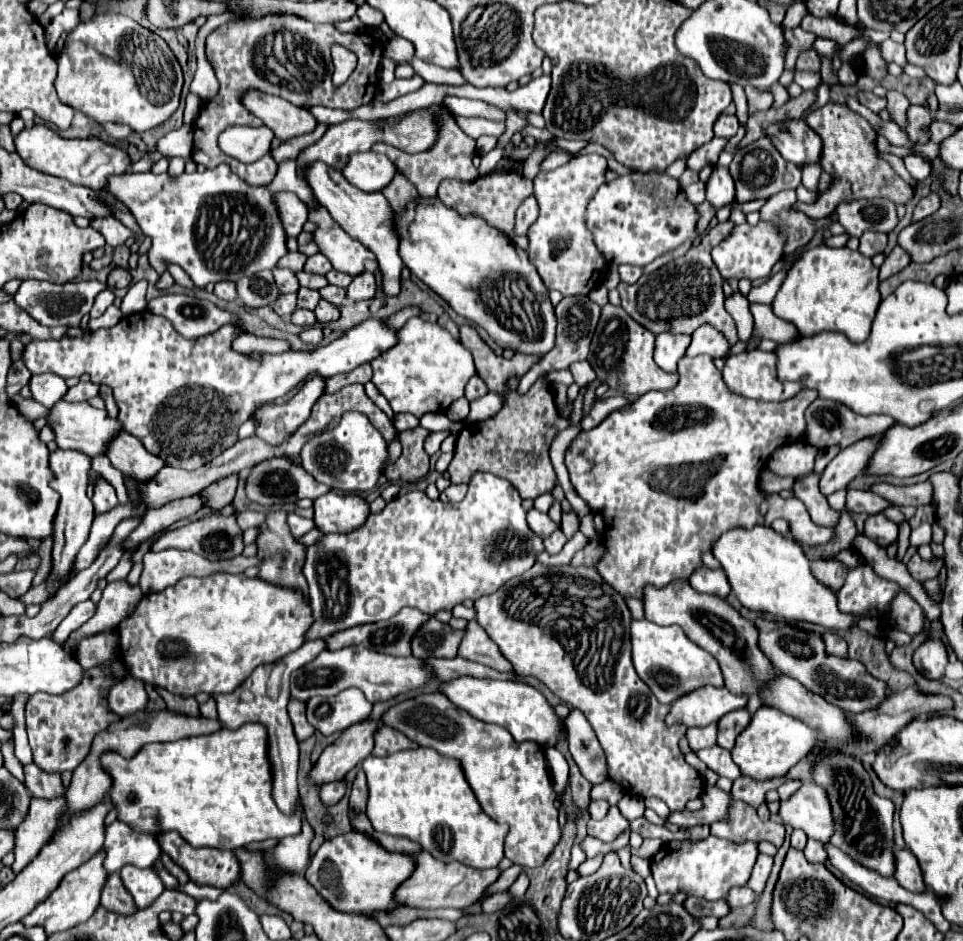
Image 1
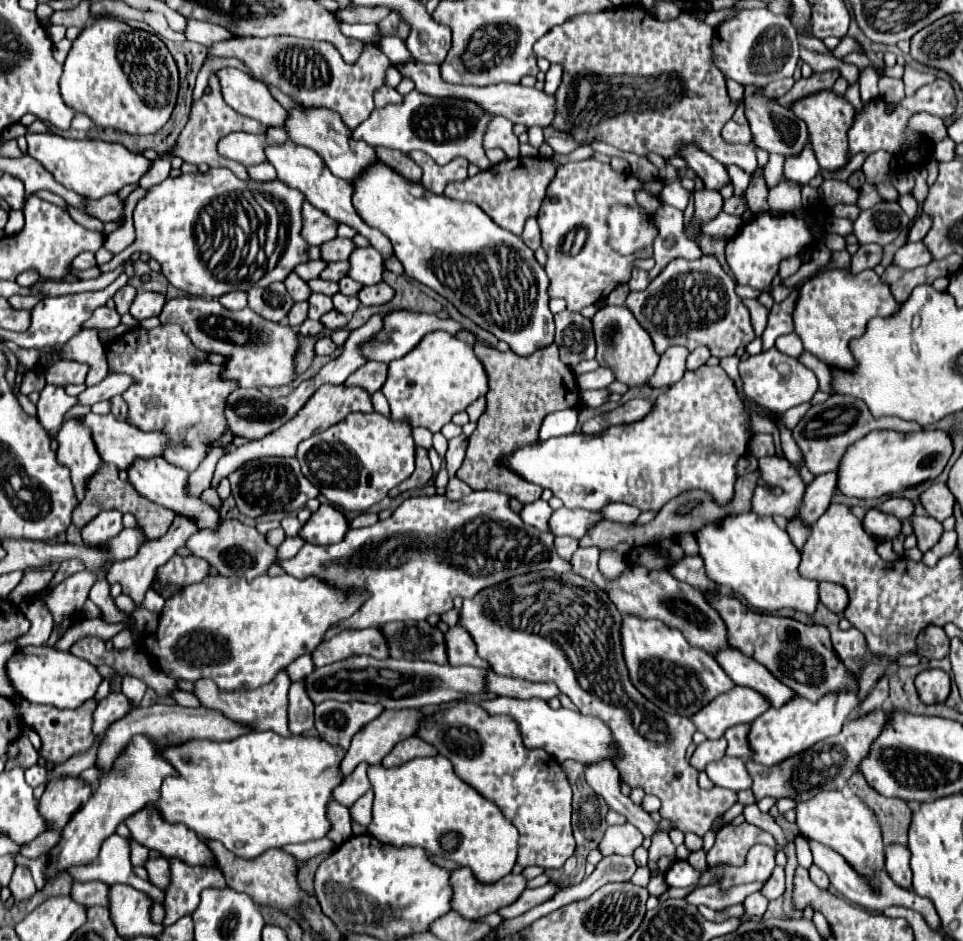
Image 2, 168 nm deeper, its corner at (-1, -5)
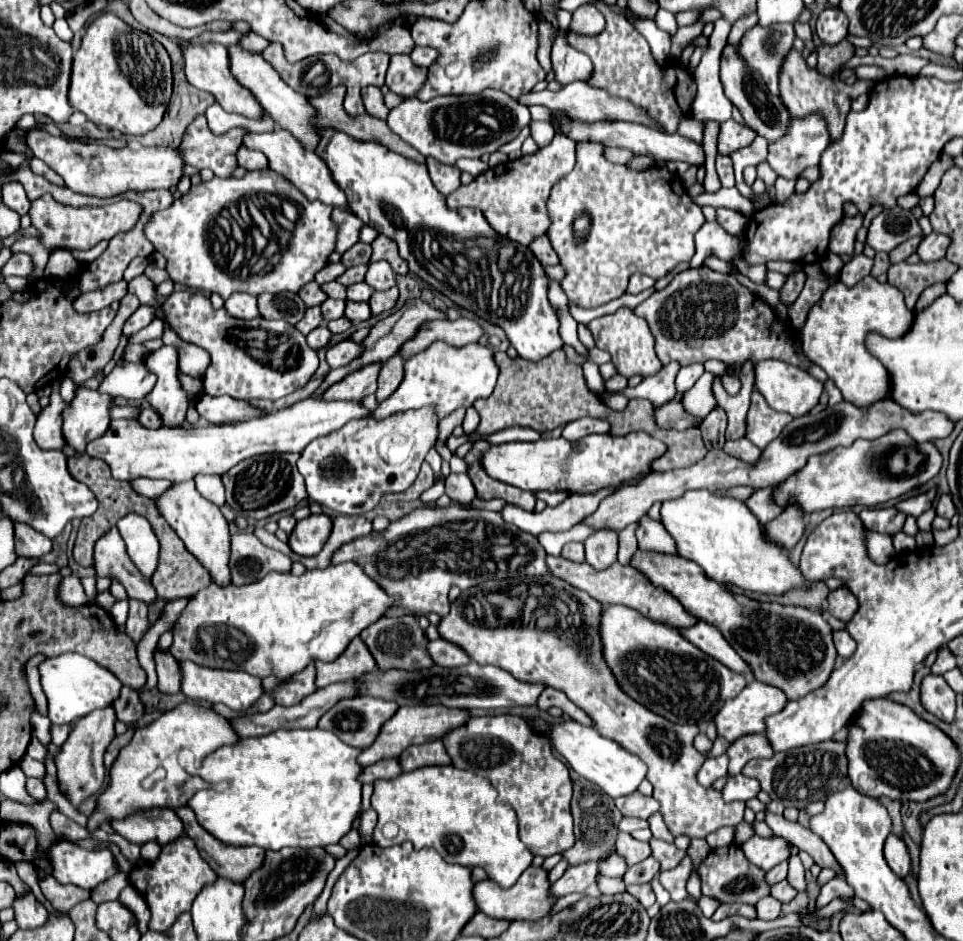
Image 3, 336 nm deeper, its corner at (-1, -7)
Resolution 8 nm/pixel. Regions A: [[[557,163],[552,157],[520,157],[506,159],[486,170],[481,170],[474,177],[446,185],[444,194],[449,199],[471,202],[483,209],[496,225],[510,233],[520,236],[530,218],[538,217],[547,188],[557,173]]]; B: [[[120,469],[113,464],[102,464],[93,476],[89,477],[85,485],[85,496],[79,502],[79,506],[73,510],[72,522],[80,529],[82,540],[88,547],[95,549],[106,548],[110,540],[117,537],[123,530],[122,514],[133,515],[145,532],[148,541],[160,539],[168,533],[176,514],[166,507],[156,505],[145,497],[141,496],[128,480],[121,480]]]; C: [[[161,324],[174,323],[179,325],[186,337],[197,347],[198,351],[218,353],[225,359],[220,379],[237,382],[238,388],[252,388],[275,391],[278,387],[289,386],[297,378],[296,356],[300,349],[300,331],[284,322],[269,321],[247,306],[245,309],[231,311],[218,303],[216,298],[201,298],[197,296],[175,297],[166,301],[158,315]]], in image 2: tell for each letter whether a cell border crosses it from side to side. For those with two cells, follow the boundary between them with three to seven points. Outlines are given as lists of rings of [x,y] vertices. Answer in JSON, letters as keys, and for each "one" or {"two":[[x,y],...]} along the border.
{"A":"one","B":{"two":[[121,514],[114,508],[101,511],[81,530]]},"C":"one"}

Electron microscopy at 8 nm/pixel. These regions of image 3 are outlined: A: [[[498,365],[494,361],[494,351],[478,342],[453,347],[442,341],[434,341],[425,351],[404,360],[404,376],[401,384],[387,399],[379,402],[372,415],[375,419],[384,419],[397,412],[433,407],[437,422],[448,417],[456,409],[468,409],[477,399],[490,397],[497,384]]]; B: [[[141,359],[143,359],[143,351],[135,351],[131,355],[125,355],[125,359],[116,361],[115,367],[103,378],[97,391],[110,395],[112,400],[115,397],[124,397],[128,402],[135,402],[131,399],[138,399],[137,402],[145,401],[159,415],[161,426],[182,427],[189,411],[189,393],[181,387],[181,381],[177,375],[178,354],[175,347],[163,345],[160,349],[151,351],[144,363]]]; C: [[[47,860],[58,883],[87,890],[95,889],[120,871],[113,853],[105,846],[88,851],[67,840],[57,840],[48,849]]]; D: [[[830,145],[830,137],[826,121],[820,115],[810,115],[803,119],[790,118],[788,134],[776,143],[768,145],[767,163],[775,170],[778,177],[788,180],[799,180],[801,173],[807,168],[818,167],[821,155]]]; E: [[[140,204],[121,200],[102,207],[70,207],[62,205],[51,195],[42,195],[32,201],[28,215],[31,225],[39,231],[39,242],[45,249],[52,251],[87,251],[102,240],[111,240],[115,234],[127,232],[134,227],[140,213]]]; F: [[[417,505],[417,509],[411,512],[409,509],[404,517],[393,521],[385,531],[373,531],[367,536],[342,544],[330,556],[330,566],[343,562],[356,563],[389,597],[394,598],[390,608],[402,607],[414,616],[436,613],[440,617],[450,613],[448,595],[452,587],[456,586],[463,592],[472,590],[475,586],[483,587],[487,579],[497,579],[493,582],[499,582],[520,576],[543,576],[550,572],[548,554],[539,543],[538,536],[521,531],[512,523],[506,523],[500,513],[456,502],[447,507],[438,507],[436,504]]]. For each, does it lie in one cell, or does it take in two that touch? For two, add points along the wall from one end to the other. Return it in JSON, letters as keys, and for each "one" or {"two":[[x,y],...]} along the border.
{"A":"one","B":{"two":[[144,363],[144,366],[155,376],[155,381],[143,400]]},"C":"one","D":"one","E":"one","F":"one"}

